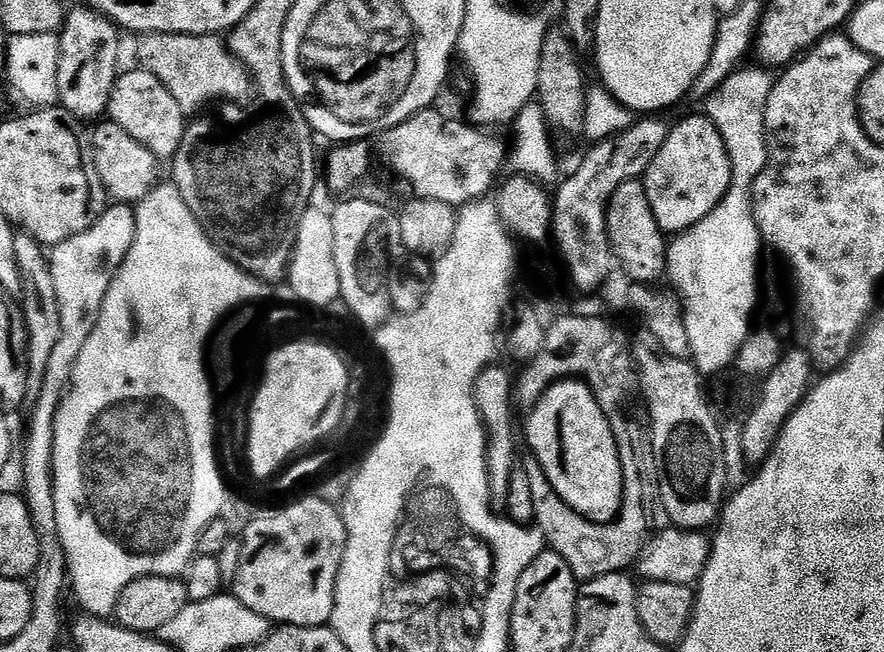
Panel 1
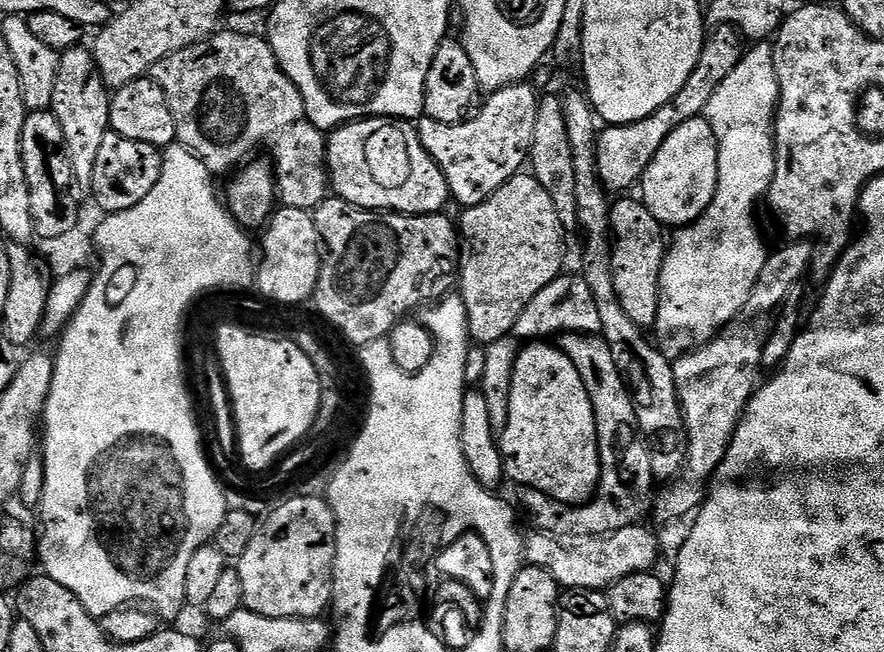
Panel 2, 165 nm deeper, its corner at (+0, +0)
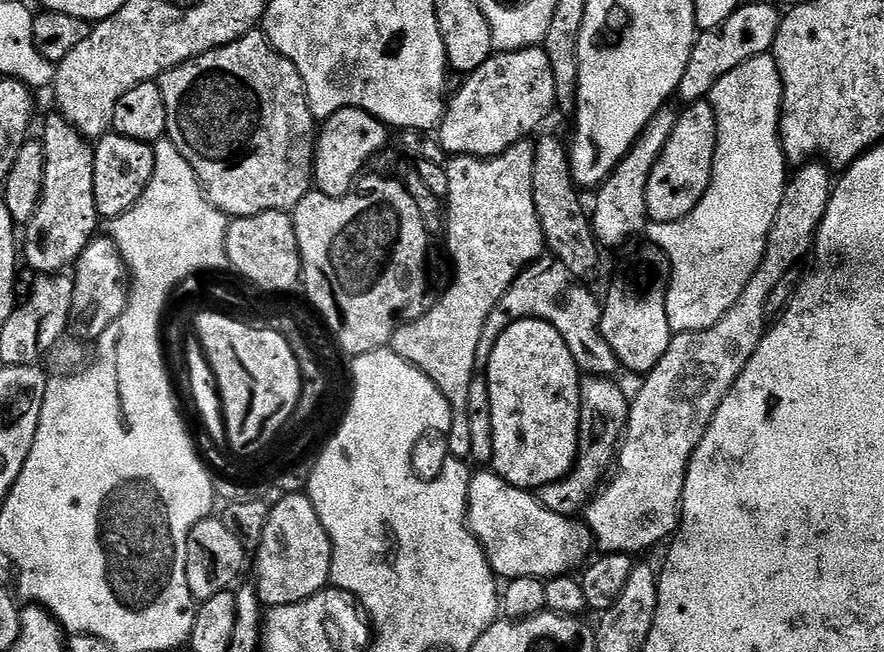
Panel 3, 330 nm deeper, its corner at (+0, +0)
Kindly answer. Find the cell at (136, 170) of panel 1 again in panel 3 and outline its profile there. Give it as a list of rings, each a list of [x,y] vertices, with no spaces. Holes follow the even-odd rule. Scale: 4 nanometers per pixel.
[[[109,134],[94,144],[94,202],[101,218],[120,216],[142,198],[154,174],[154,147],[134,138]]]

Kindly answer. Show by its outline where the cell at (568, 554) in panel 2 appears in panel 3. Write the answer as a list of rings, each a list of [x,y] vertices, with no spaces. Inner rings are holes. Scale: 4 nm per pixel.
[[[491,470],[480,472],[477,476],[475,473],[468,481],[468,527],[484,548],[489,566],[504,582],[518,578],[534,578],[547,582],[556,576],[567,576],[575,573],[575,568],[583,569],[594,552],[592,532],[586,524],[571,516],[554,514],[554,510],[546,510],[539,495],[533,494],[529,489],[507,484],[500,475]]]

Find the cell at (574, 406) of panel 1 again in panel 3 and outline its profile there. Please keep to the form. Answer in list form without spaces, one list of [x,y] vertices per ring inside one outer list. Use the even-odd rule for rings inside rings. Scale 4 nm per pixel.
[[[541,320],[514,322],[504,331],[502,338],[498,338],[498,342],[494,342],[494,350],[488,359],[486,379],[490,390],[490,422],[492,423],[491,471],[500,475],[507,484],[529,490],[545,488],[547,484],[553,484],[563,476],[567,476],[576,464],[576,451],[580,449],[580,382],[582,373],[580,367],[574,362],[574,354],[570,354],[570,346],[566,346],[566,342],[562,342],[562,334],[558,334],[558,330],[554,330],[554,326],[550,326],[550,322],[542,322]]]

